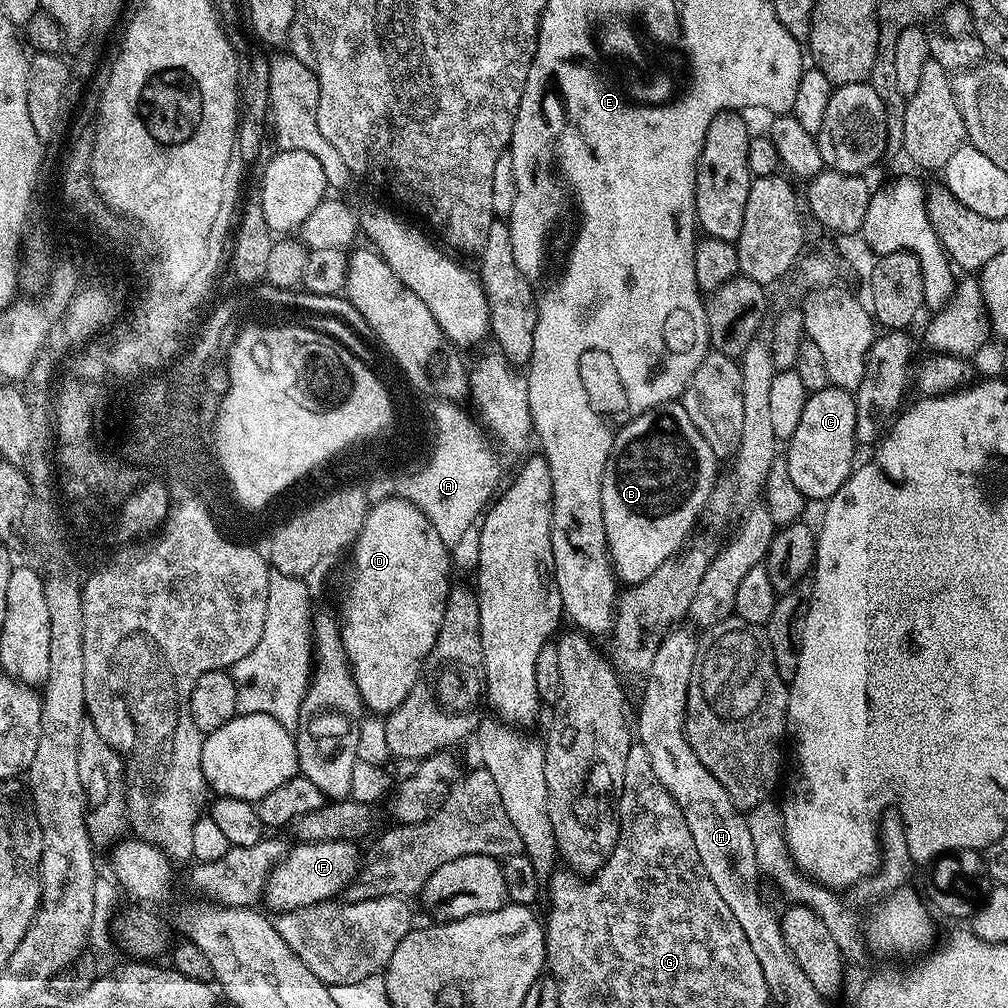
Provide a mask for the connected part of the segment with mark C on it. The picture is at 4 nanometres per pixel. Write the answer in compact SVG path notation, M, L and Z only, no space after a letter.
M829 386L809 395L798 428L786 441L788 447L786 463L790 470L790 482L798 486L805 501L827 502L834 493L843 489L844 483L852 475L858 451L854 434L855 417L855 395L845 388Z

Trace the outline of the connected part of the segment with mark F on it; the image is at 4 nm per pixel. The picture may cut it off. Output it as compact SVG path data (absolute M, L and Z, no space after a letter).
M351 840L293 843L287 854L272 867L264 887L263 903L268 903L273 913L279 914L337 899L361 870L362 852L356 848L359 847Z

